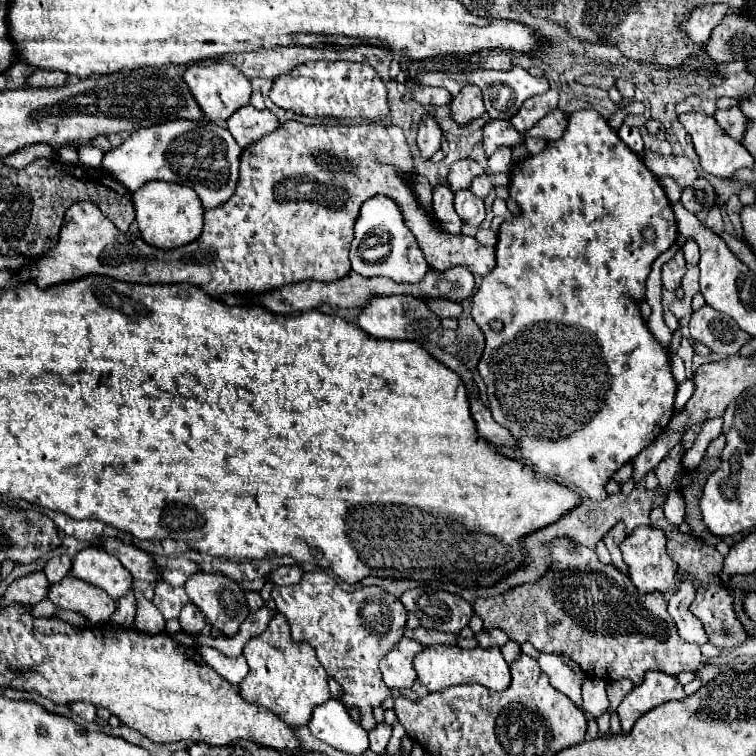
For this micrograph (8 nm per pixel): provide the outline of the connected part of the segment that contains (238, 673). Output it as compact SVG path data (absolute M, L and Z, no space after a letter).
M199 644L197 650L213 670L217 670L221 676L225 676L225 680L229 680L233 685L239 685L249 671L244 656L229 658L229 656L221 654L219 650L205 646L205 644Z

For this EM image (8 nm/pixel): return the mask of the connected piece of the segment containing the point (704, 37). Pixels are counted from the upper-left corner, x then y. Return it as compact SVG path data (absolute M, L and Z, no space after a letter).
M705 4L697 6L691 16L683 22L683 30L691 38L691 42L705 44L713 32L713 28L723 20L723 16L729 14L729 8L725 4Z

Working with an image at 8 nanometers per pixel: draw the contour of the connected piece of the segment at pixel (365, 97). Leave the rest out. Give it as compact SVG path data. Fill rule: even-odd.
M309 62L275 80L271 100L295 114L311 118L363 118L369 122L389 114L387 90L369 64L359 62Z

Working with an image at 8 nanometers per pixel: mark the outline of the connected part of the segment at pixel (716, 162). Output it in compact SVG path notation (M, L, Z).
M687 112L681 114L679 120L691 134L705 172L717 178L729 178L735 170L751 168L755 164L747 148L741 142L729 138L713 116Z

